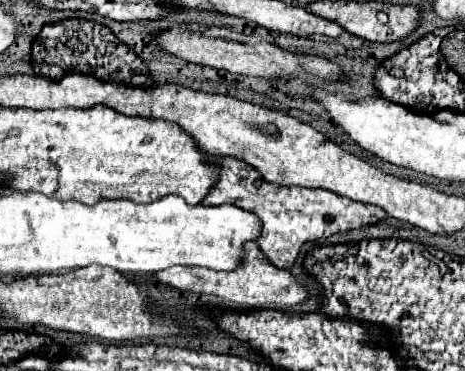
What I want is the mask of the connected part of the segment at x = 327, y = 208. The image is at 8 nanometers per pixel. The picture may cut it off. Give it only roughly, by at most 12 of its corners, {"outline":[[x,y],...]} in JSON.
{"outline":[[241,159],[199,203],[259,215],[263,255],[291,269],[301,245],[383,221],[333,191],[275,187]]}

